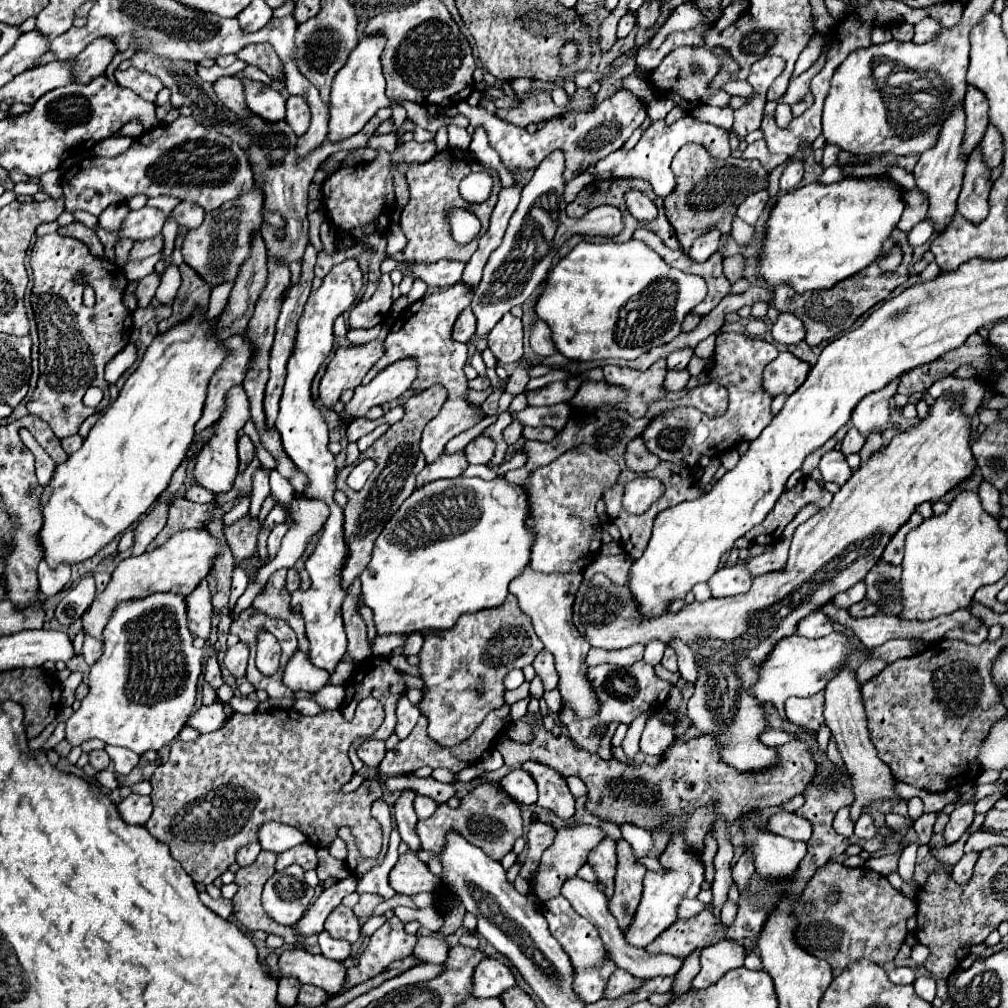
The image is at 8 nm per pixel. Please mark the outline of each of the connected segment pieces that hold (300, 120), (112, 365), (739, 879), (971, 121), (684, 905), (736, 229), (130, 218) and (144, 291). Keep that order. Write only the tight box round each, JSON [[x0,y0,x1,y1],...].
[[287,96,309,136],[105,344,135,384],[733,850,755,890],[961,88,989,156],[679,900,705,918],[731,216,753,244],[121,208,167,240],[135,272,159,308]]

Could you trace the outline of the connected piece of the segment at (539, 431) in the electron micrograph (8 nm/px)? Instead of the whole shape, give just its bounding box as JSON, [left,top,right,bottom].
[523,426,555,442]

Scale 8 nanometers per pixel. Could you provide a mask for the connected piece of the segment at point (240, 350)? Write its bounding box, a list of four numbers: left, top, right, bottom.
[195,336,253,434]

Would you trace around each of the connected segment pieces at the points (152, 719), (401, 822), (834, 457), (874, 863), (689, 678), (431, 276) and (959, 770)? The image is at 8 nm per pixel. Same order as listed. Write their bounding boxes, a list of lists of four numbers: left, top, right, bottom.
[[65,594,205,756],[395,790,419,852],[819,450,853,486],[865,854,897,876],[669,640,697,684],[391,252,465,288],[861,638,1007,792]]

